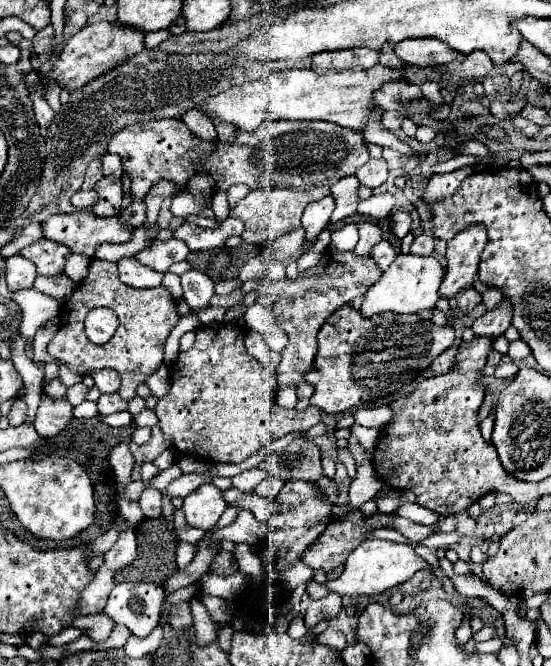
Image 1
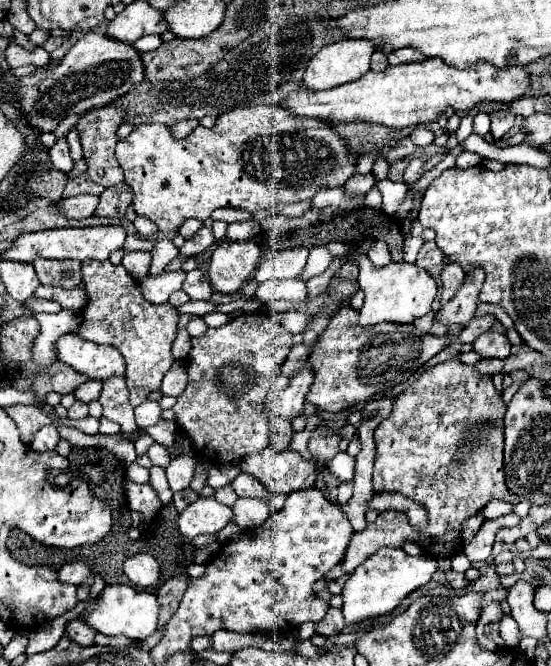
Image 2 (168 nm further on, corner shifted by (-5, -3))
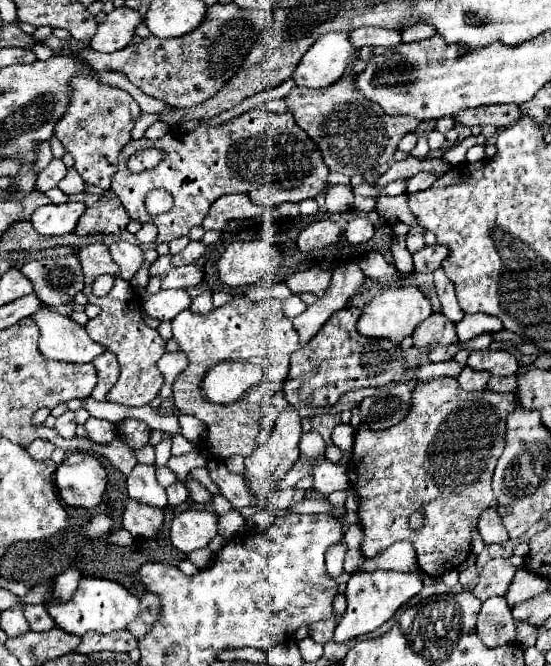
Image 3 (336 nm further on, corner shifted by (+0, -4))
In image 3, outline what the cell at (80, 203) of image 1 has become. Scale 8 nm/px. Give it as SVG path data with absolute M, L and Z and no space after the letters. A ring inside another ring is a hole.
M84 203L44 205L32 213L30 221L38 235L64 235L74 229L84 209L86 209Z

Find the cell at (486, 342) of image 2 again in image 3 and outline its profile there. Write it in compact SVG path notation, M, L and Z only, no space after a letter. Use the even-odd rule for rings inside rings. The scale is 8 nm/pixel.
M476 351L468 357L468 367L474 371L488 371L490 375L504 377L514 375L518 371L518 361L508 351Z

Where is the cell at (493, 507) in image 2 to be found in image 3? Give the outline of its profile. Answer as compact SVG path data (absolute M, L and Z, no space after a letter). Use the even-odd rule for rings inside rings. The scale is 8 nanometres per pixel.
M484 511L480 521L478 521L478 533L484 541L484 545L494 545L494 543L506 543L508 541L508 533L498 517L498 511Z

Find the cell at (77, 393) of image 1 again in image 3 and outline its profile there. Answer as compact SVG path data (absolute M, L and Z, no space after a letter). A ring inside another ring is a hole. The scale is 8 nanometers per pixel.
M66 411L64 415L60 415L60 417L56 419L56 427L54 427L54 429L58 431L58 435L60 435L62 439L72 439L72 437L74 437L74 431L76 431L74 413L72 413L72 411Z

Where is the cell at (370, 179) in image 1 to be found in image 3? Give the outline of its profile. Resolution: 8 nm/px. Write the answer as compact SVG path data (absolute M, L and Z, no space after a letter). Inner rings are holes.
M336 185L330 187L326 191L326 201L324 201L324 209L328 213L344 213L348 209L352 209L352 201L354 201L354 193L352 187L344 187L344 185Z

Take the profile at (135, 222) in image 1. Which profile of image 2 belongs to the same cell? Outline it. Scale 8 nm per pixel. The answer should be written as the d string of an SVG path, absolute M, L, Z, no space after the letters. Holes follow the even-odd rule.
M135 235L127 236L124 245L123 250L125 252L130 251L151 251L153 248L154 242L148 240L148 239L140 239Z

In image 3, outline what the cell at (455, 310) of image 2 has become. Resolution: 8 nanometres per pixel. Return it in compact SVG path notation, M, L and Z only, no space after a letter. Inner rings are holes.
M432 313L422 325L416 327L412 339L418 351L428 351L436 345L452 345L458 341L456 325L442 313Z

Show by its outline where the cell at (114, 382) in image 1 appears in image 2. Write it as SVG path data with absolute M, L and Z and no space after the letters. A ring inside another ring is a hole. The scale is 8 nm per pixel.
M65 334L57 340L57 350L61 362L91 380L103 382L109 376L125 374L125 360L113 346L97 346L77 334Z

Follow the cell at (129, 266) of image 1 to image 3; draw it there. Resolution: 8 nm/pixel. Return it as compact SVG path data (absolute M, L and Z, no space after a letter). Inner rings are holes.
M186 289L158 291L156 295L144 295L142 299L146 313L158 321L172 321L178 313L192 305L192 297Z

